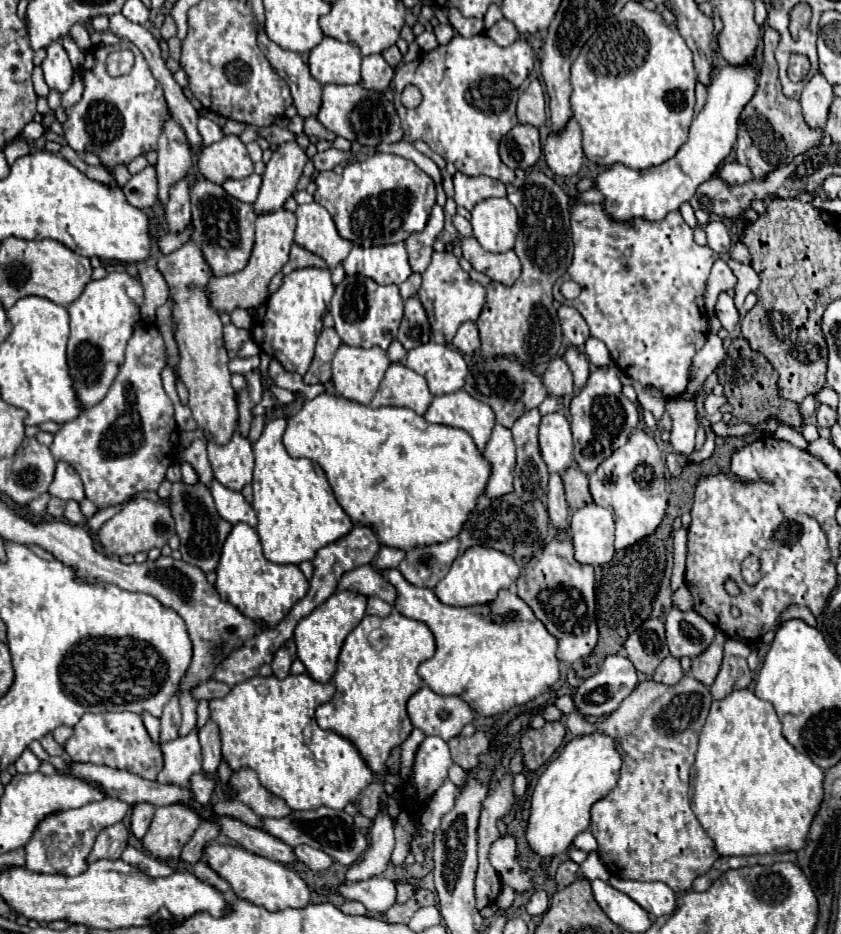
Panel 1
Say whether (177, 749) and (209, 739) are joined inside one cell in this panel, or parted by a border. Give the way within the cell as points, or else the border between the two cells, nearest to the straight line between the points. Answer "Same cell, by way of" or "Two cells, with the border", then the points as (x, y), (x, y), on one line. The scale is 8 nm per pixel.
Two cells, with the border (199, 729), (199, 743), (201, 746), (201, 753), (203, 756), (203, 771)

